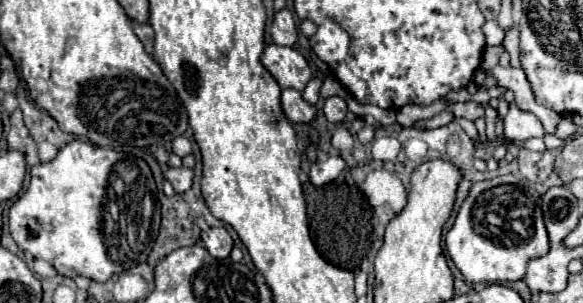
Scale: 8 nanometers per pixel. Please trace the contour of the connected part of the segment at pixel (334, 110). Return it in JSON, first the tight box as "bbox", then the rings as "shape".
{"bbox":[323,96,347,122],"shape":[[[331,96],[331,98],[325,100],[323,112],[325,112],[325,118],[329,122],[343,122],[345,120],[345,114],[347,114],[347,104],[339,96]]]}

